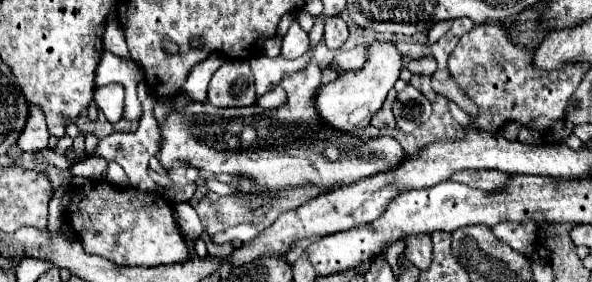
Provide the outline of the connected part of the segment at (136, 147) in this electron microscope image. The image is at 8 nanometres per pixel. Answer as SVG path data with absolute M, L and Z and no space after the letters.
M139 83L139 99L141 99L141 103L143 103L143 117L141 117L141 123L139 123L137 133L113 133L107 135L105 139L99 141L99 147L97 147L97 153L95 153L95 155L105 157L107 161L119 163L119 165L125 169L125 173L129 175L131 187L141 189L141 191L157 191L157 185L155 185L155 181L149 177L147 169L149 169L149 159L151 159L153 155L157 155L157 151L159 151L163 137L161 137L161 131L159 131L159 127L157 127L155 117L153 117L155 99L149 95L145 83Z

